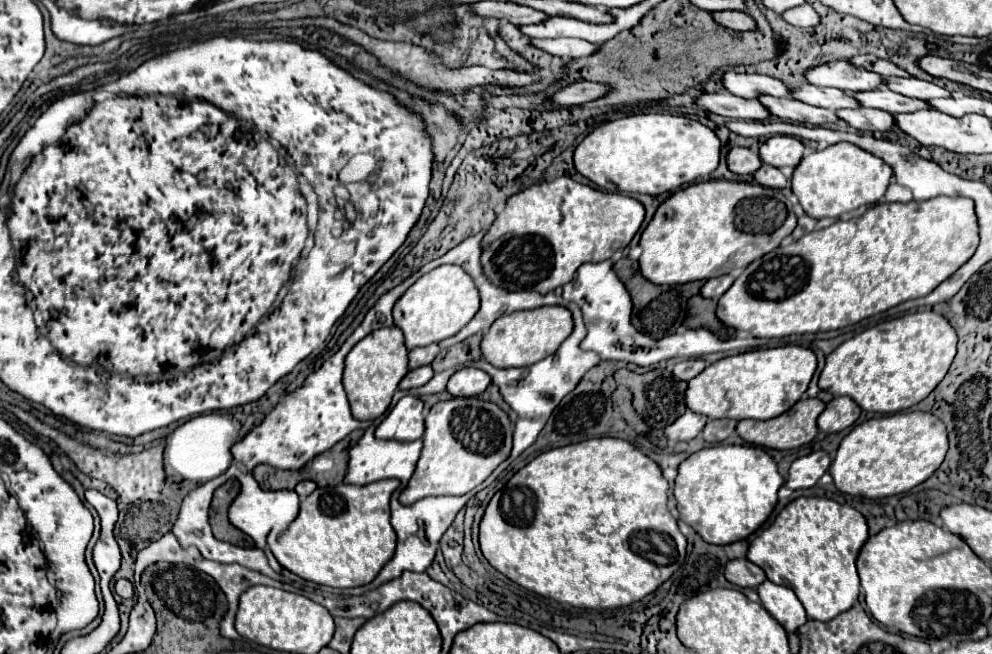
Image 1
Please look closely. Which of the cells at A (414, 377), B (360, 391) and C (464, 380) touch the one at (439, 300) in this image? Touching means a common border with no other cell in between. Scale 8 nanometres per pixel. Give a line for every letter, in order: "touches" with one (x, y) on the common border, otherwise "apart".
A: apart
B: touches (402, 336)
C: apart

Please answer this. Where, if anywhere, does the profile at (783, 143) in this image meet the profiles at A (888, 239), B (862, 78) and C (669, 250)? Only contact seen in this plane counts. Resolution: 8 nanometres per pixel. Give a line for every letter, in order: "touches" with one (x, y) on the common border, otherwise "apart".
A: apart
B: apart
C: apart

